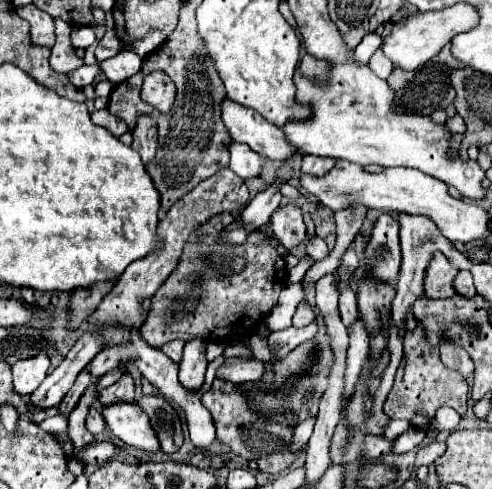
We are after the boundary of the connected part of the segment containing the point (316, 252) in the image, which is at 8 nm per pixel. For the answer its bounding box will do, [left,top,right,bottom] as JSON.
[306,238,330,260]

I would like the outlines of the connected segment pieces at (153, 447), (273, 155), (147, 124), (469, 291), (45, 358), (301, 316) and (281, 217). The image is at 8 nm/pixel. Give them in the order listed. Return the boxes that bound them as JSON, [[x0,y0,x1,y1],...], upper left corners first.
[[102,402,160,452],[222,98,296,160],[132,116,158,164],[454,270,476,296],[12,350,50,394],[292,304,316,328],[272,204,306,250]]

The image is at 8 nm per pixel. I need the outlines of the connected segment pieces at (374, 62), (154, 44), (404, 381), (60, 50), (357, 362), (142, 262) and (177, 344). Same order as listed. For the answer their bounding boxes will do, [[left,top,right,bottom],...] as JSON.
[[368,48,394,78],[124,32,166,58],[386,326,468,430],[50,18,84,72],[344,320,368,400],[92,168,250,328],[162,340,184,362]]

